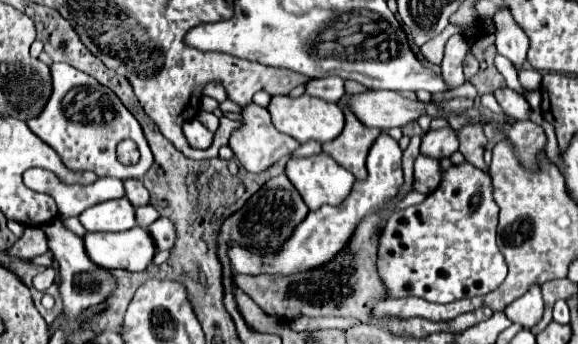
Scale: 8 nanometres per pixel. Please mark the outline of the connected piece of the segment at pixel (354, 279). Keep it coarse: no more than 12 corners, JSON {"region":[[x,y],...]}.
{"region":[[421,137],[403,151],[405,183],[357,225],[347,249],[293,277],[235,275],[277,319],[357,317],[383,299],[375,227],[411,191]]}

